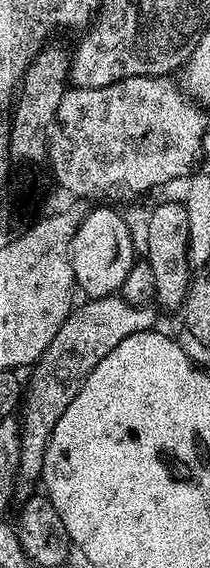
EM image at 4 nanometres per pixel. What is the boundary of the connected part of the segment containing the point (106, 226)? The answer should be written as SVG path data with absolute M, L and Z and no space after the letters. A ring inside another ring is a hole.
M98 204L95 210L81 215L76 232L71 238L69 264L74 273L74 284L83 290L86 298L109 298L121 291L128 272L132 272L136 261L134 238L130 226L114 210Z

